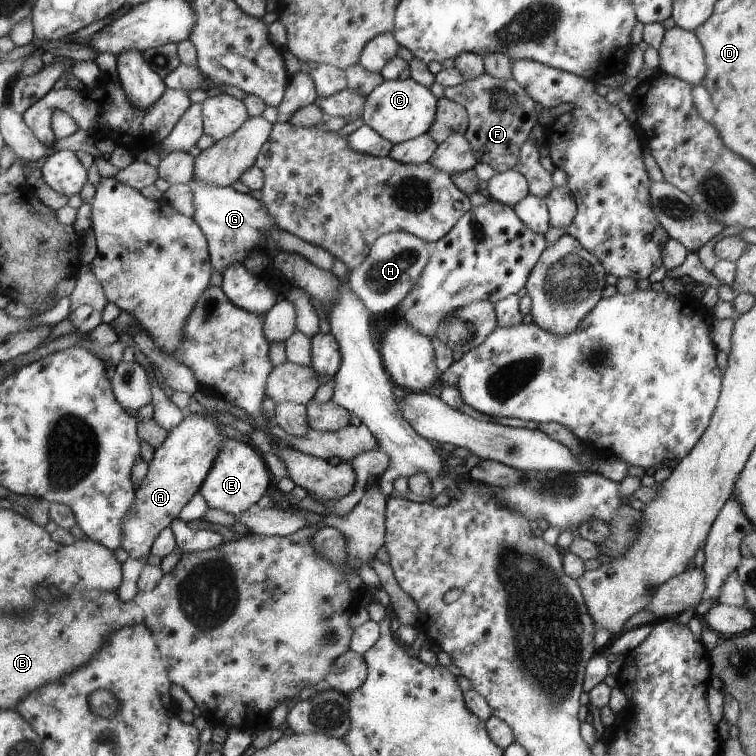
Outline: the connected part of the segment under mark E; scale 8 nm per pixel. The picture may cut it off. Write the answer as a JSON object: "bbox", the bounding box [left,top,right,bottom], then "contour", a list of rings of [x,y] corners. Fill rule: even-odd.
{"bbox":[200,438,270,516],"contour":[[[227,438],[220,446],[218,458],[201,486],[200,493],[209,508],[224,510],[228,514],[237,516],[253,508],[252,504],[256,504],[264,496],[268,484],[270,484],[270,474],[256,448],[250,448],[248,444],[242,444],[242,441]]]}

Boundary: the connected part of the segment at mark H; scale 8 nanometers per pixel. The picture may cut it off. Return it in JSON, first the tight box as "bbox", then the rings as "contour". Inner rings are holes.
{"bbox":[348,231,433,314],"contour":[[[394,231],[378,237],[365,262],[350,272],[348,284],[362,298],[372,314],[386,314],[408,296],[430,260],[433,244],[404,231]]]}

